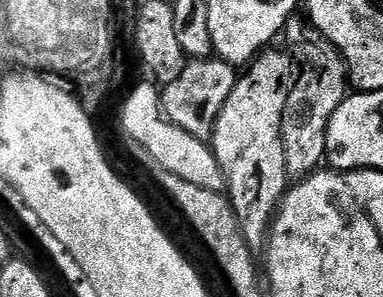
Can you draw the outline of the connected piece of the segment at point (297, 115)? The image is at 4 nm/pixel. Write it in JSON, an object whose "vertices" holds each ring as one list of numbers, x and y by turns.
{"vertices":[[302,16,289,18,284,31,285,49,294,59,296,73,288,92,288,104,282,113,282,143,286,172,291,179,302,180,323,165,326,133,330,117,348,97,348,67,344,55,326,36]]}

